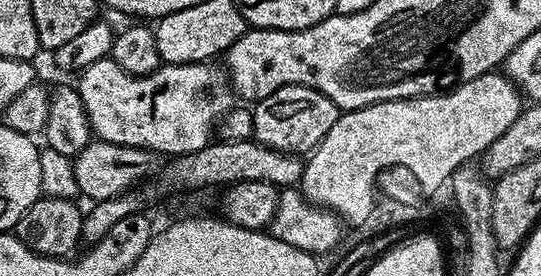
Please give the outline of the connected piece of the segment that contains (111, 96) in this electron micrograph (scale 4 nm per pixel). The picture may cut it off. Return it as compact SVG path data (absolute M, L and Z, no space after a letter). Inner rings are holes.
M107 57L88 65L77 79L76 90L80 101L84 101L91 132L101 142L139 147L162 157L204 149L215 138L222 116L236 103L225 70L214 61L167 63L147 75L134 76Z

